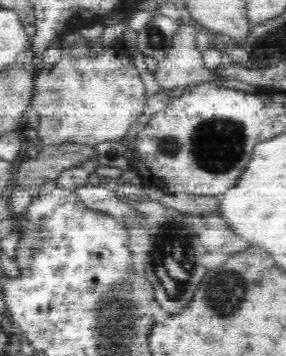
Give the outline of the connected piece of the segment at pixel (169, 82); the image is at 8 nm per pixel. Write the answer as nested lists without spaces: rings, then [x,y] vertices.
[[[181,25],[173,36],[171,47],[158,62],[155,78],[162,89],[175,89],[200,82],[224,79],[203,65],[203,53],[195,46],[194,27]]]

